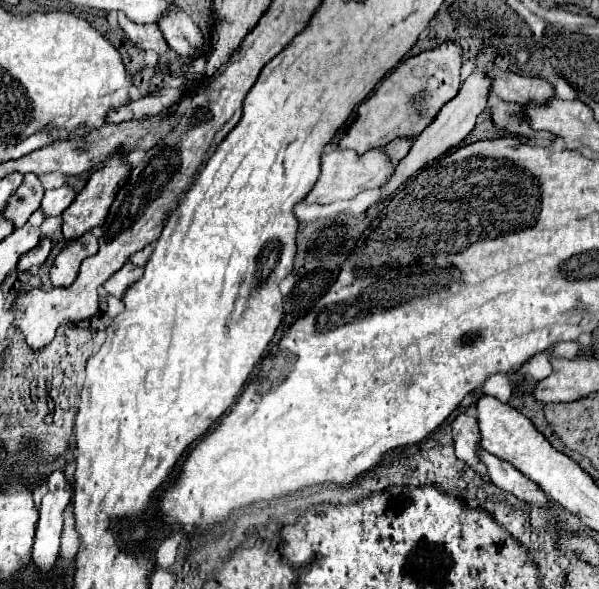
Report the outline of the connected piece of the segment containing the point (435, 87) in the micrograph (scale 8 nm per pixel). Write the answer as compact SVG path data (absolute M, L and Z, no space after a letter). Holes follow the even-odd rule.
M444 42L432 50L404 60L382 80L378 90L358 106L358 118L342 136L340 146L364 154L370 148L386 146L390 142L386 150L390 158L394 158L394 162L400 162L410 152L412 138L416 138L426 126L430 126L442 106L458 94L462 86L460 66L462 46L458 46L458 42ZM402 134L410 134L410 138L400 138Z

